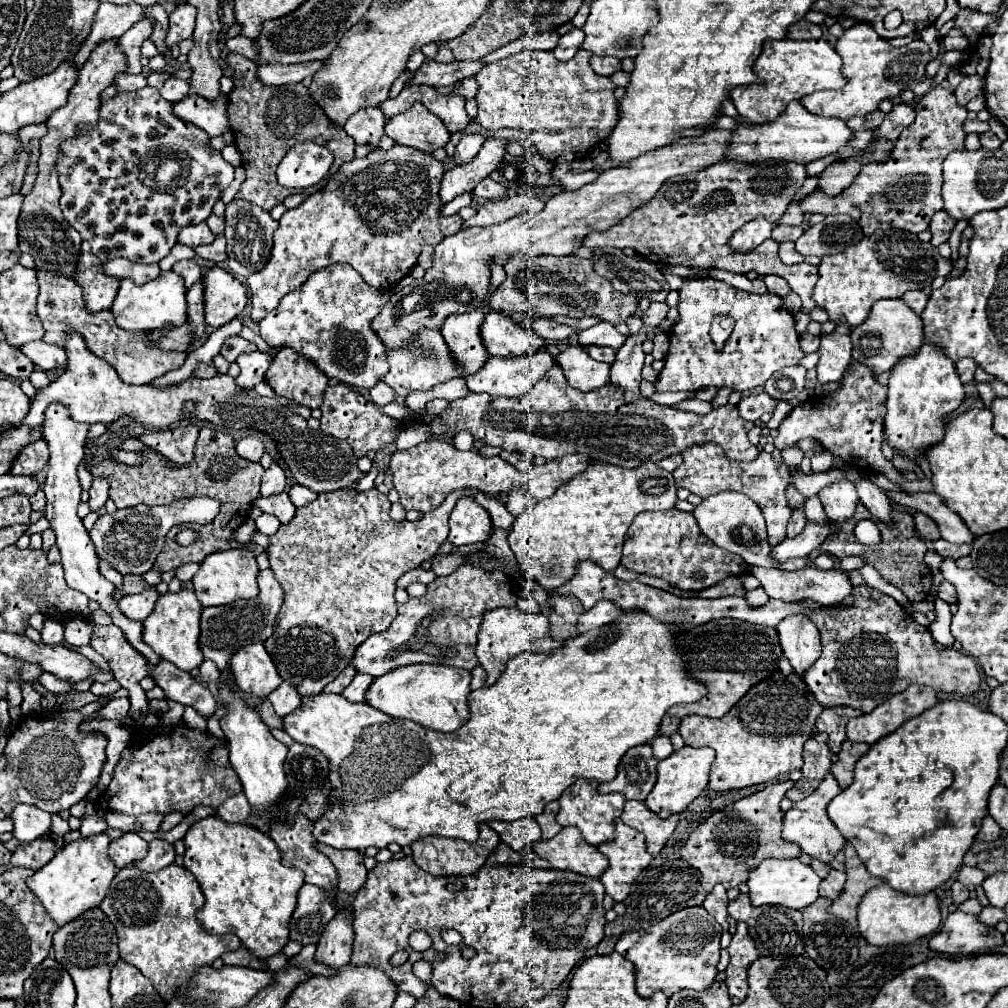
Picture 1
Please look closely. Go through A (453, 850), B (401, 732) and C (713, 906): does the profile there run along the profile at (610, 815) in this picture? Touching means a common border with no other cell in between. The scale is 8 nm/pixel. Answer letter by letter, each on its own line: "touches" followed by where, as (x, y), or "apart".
A: apart
B: touches (575, 781)
C: apart

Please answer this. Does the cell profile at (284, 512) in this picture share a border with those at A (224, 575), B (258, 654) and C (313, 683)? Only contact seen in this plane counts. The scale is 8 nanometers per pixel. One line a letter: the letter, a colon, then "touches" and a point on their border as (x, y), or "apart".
A: apart
B: apart
C: touches (291, 519)

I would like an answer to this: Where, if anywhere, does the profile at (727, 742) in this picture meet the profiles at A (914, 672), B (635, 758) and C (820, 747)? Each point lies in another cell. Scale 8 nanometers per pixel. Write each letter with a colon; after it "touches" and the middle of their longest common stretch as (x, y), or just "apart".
A: touches (812, 692)
B: apart
C: touches (802, 750)

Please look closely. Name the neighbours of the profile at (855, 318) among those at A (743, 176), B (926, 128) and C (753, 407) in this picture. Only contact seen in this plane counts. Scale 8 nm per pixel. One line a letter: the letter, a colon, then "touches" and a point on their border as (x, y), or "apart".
A: touches (814, 286)
B: touches (892, 229)
C: apart

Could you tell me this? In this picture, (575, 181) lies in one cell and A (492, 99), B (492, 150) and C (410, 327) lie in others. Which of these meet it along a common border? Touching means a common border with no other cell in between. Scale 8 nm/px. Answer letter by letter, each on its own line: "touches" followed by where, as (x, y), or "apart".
A: touches (563, 163)
B: apart
C: touches (584, 184)

